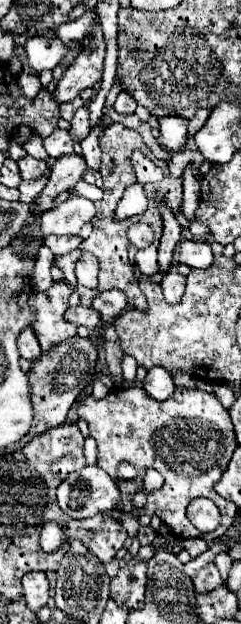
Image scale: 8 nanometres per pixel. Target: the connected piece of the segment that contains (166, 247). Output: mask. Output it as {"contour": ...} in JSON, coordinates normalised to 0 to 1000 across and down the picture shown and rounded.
{"contour":[[[656,317],[656,337],[664,337],[664,346],[672,346],[672,381],[664,381],[664,394],[656,394],[656,423],[664,423],[664,433],[672,436],[697,436],[705,433],[705,420],[714,420],[714,407],[722,407],[722,397],[730,391],[755,385],[755,375],[747,375],[747,359],[722,346],[722,340]]]}

